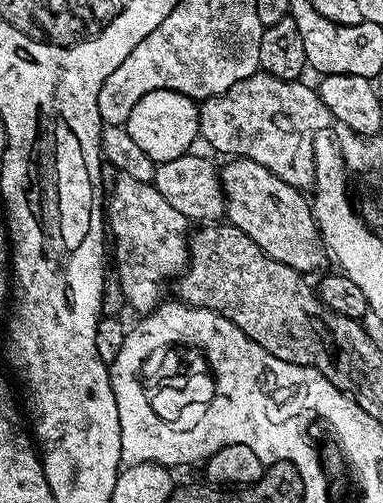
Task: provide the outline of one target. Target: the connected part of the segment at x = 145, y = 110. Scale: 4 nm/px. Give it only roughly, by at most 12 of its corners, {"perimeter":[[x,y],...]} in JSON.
{"perimeter":[[141,95],[125,128],[157,163],[184,157],[199,137],[196,98]]}

